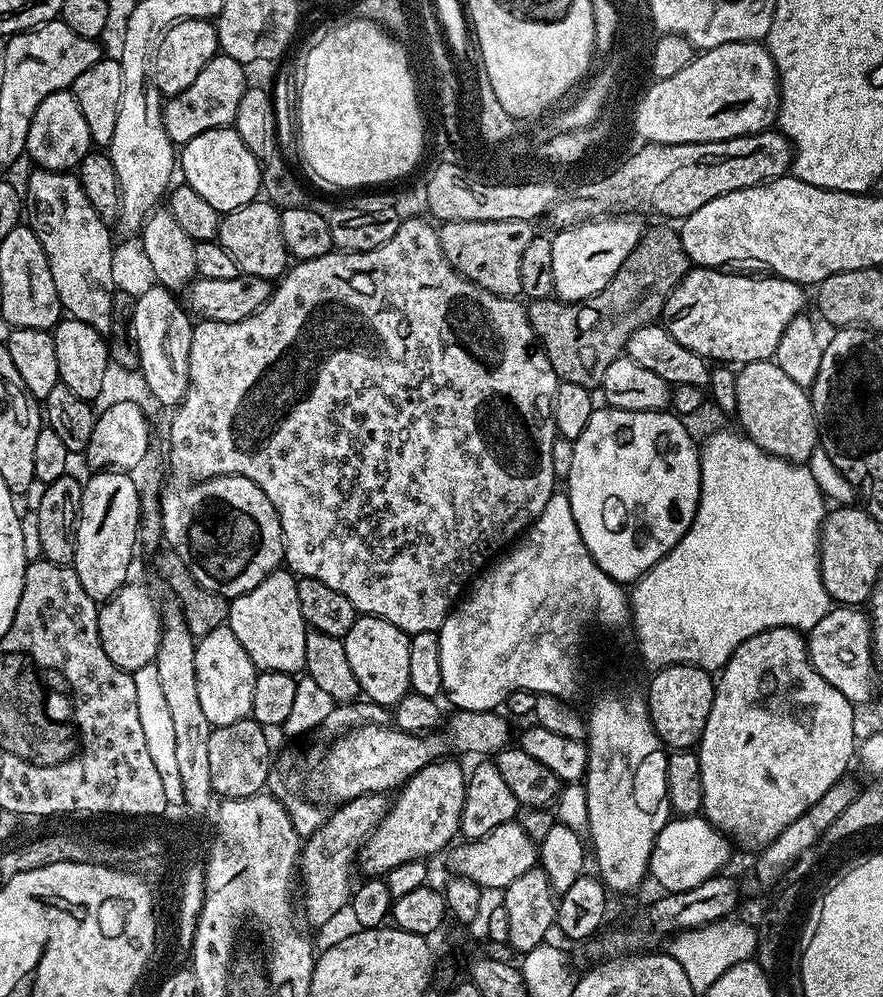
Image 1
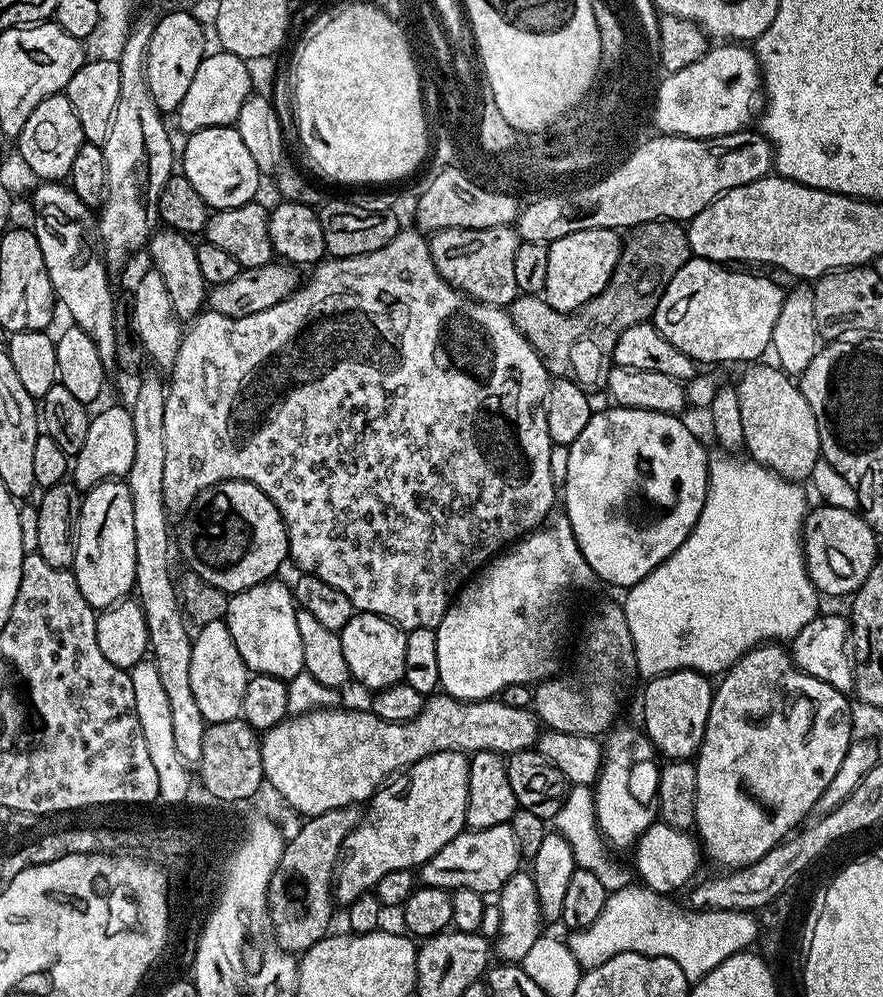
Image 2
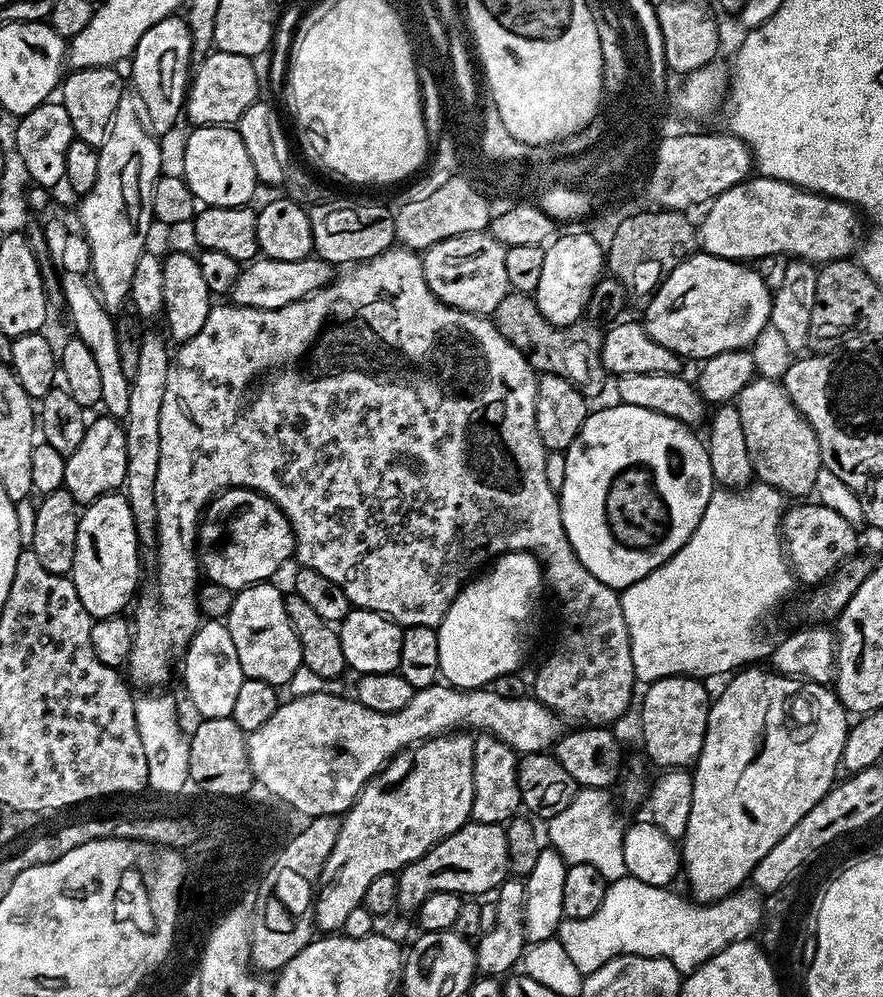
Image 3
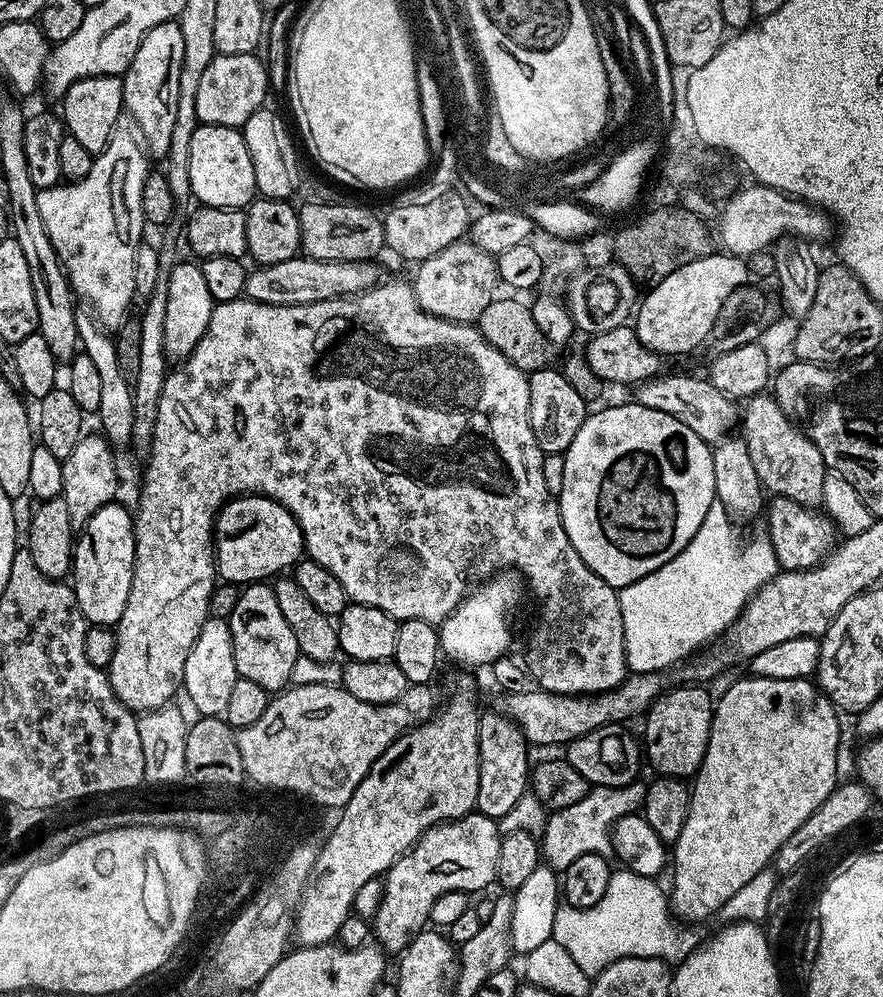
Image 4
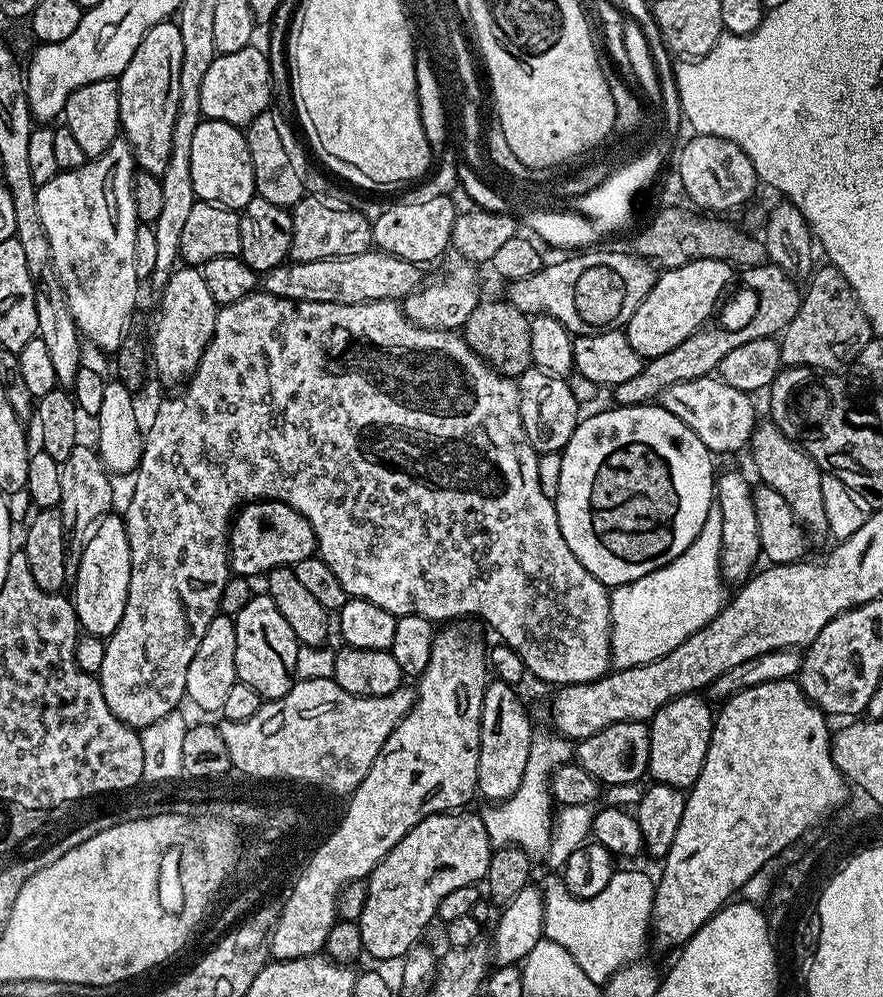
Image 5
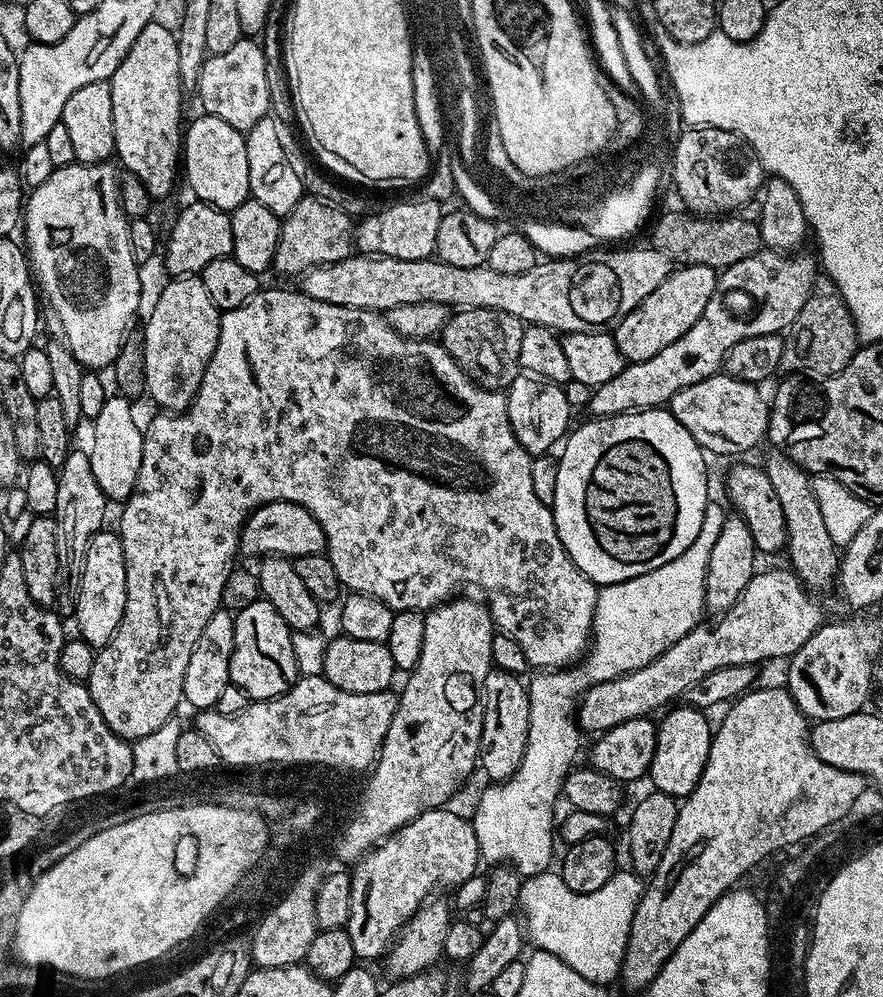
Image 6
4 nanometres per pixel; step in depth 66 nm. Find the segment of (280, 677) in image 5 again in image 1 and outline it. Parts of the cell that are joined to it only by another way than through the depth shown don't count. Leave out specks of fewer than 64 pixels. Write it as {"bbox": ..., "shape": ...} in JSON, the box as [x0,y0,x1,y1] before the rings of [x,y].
{"bbox":[227,574,306,677],"shape":[[[284,574],[266,578],[254,590],[231,597],[228,601],[227,618],[230,634],[242,646],[242,654],[257,673],[271,672],[299,677],[305,671],[306,650],[304,649],[304,615],[300,612],[296,585]]]}

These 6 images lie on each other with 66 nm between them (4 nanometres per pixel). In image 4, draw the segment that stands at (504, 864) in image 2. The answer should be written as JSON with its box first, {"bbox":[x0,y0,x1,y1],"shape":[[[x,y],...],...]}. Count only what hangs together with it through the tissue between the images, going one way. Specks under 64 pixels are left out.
{"bbox":[374,811,502,954],"shape":[[[471,811],[467,816],[460,816],[456,820],[445,820],[443,824],[436,824],[432,828],[427,828],[425,832],[420,835],[420,840],[413,846],[413,848],[400,856],[395,862],[393,862],[388,871],[384,873],[382,881],[384,884],[384,893],[382,894],[381,904],[377,908],[377,912],[374,917],[374,940],[377,945],[385,953],[400,954],[413,939],[415,939],[418,932],[421,931],[429,923],[428,915],[430,910],[434,906],[434,902],[438,902],[438,898],[442,898],[442,894],[447,892],[467,892],[469,894],[475,894],[480,892],[483,888],[493,887],[496,884],[496,871],[498,870],[498,854],[502,847],[502,833],[498,827],[497,821],[491,816],[484,816],[478,811]]]}

